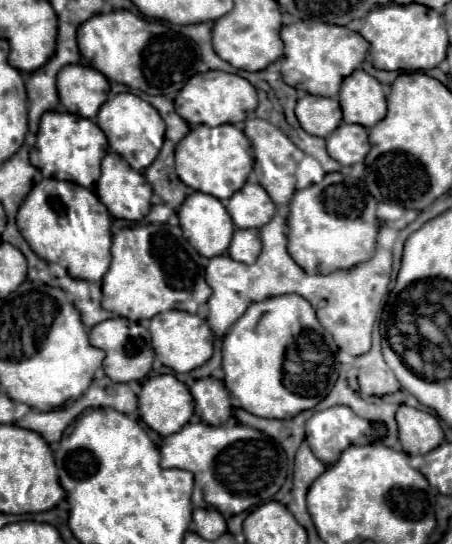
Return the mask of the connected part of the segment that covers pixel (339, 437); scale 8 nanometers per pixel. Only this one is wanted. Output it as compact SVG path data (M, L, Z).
M333 406L321 412L315 412L307 424L305 424L305 434L307 434L307 444L311 448L311 452L315 452L315 456L319 456L319 460L323 460L323 464L335 464L339 460L339 454L351 446L351 444L371 444L375 438L385 434L385 426L383 424L371 424L363 418L359 418L351 408L347 406Z

